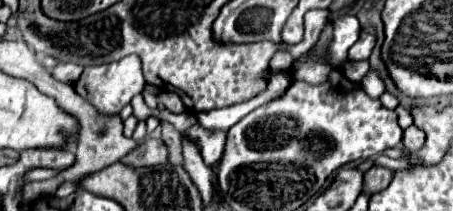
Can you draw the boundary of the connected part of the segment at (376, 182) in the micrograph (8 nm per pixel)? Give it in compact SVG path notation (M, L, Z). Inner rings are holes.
M372 166L366 174L364 174L364 184L362 184L362 192L368 194L376 194L380 190L384 190L390 184L390 176L392 172L388 168L380 168L380 166Z

